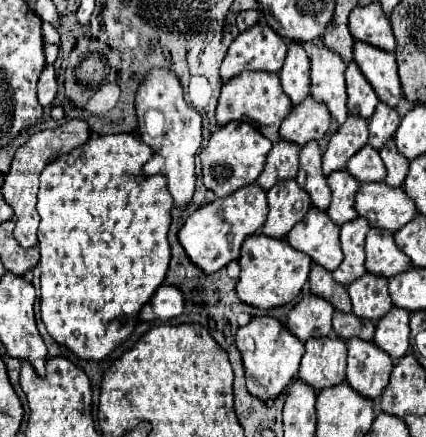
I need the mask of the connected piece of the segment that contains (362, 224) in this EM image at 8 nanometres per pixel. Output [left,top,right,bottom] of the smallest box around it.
[332,217,370,285]

